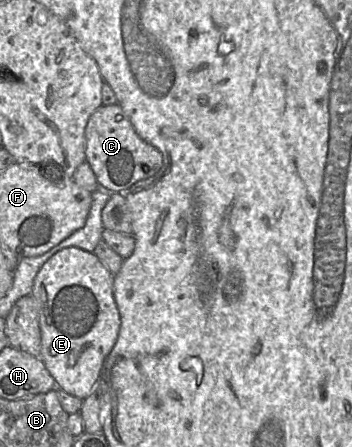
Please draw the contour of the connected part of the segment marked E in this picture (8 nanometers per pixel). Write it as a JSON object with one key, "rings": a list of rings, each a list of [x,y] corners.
{"rings":[[[66,247],[50,257],[38,271],[31,295],[39,314],[41,350],[39,357],[54,378],[56,387],[81,398],[87,398],[102,378],[103,367],[120,330],[120,314],[114,299],[114,275],[94,252]]]}

